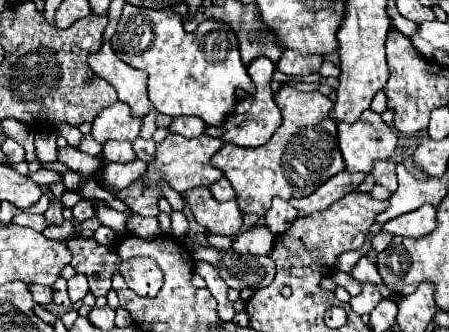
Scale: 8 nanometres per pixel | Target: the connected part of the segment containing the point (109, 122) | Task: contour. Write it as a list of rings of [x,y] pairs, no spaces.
[[[117,101],[95,117],[91,135],[99,143],[105,143],[109,139],[135,141],[139,137],[139,129],[141,129],[141,119],[129,113],[129,105]]]

